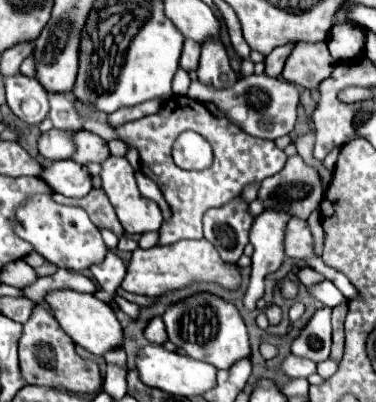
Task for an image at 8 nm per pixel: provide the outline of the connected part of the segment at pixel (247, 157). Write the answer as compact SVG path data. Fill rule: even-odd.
M172 96L160 106L156 114L110 128L118 134L120 140L128 142L140 152L142 172L158 184L162 196L172 208L172 218L160 228L160 246L178 242L182 238L202 238L202 216L208 208L216 208L238 198L248 184L260 184L264 178L274 176L286 162L286 154L272 140L246 134L228 118L212 116L202 102L188 96ZM186 130L198 132L212 144L214 162L208 170L194 172L174 164L172 144Z

